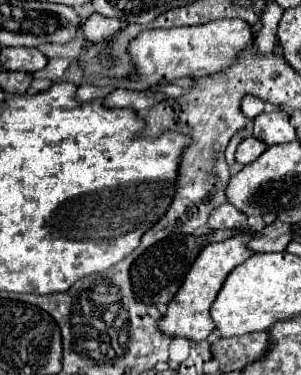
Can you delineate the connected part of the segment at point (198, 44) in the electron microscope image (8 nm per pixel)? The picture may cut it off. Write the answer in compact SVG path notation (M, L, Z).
M219 19L205 25L193 27L173 27L173 29L147 29L129 47L133 63L137 67L137 77L123 87L133 91L143 91L155 87L157 83L181 79L181 77L203 77L213 75L237 59L237 53L249 45L253 39L251 27L241 19Z

